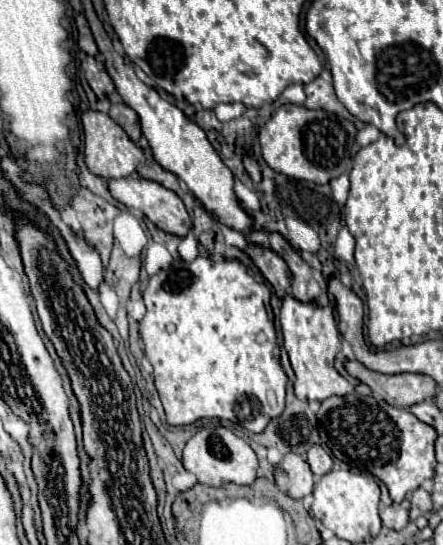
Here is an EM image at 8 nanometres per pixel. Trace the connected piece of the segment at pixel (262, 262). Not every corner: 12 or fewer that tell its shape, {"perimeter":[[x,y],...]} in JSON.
{"perimeter":[[258,244],[244,252],[284,298],[292,282],[286,262]]}

